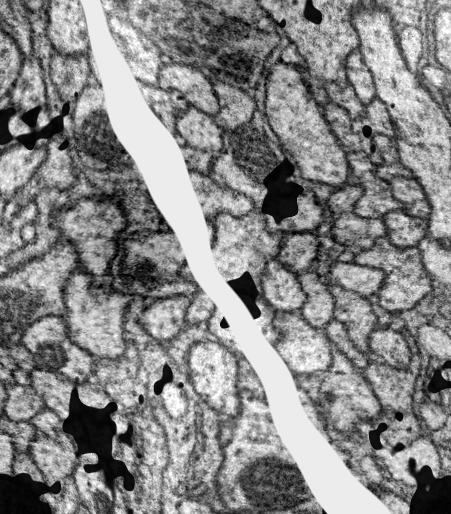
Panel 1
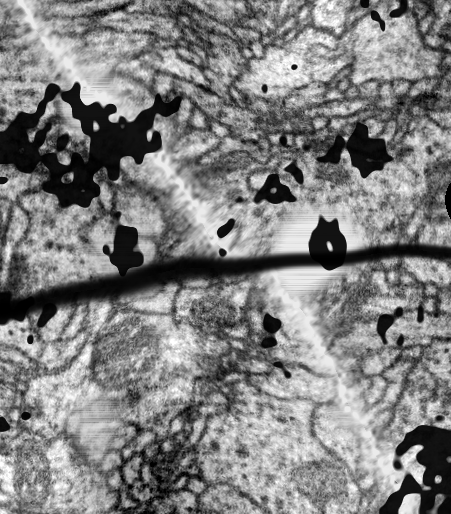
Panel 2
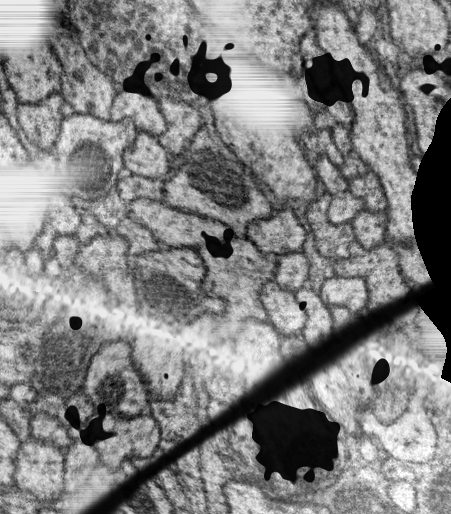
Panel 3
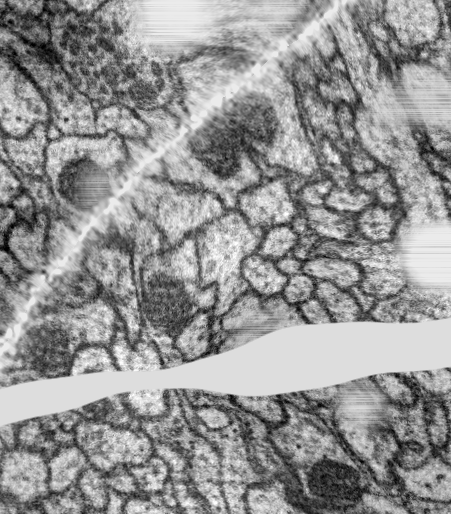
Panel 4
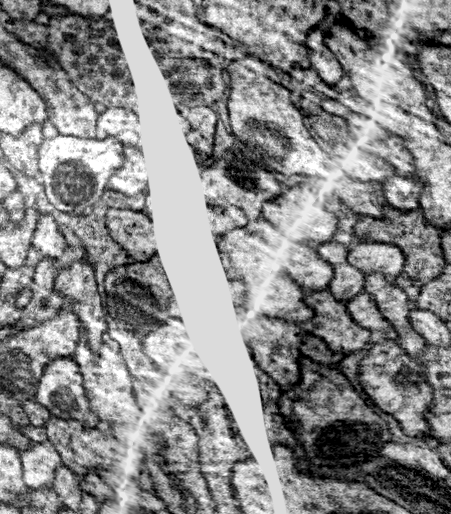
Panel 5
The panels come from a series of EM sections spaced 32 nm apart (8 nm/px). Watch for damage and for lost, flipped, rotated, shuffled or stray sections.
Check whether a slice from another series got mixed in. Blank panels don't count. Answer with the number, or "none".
2

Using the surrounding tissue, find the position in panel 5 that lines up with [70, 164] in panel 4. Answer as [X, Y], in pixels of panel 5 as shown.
[65, 163]

